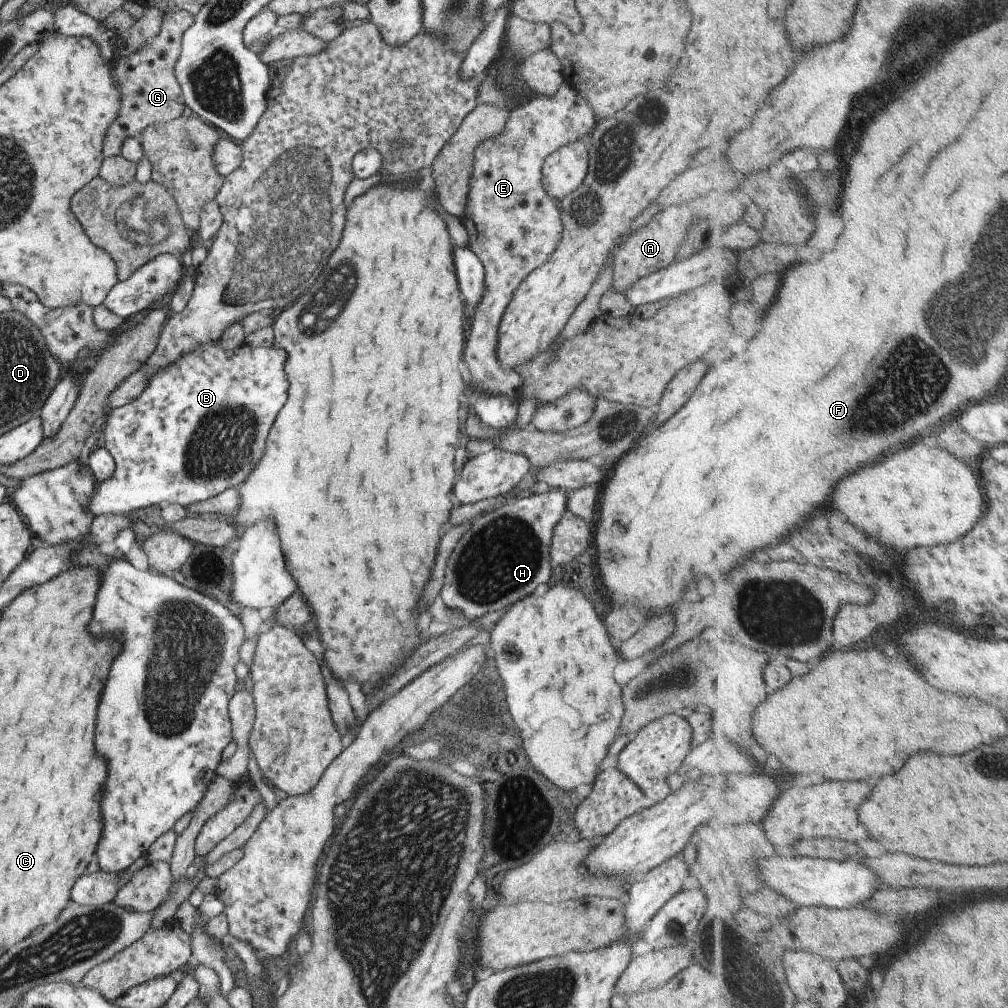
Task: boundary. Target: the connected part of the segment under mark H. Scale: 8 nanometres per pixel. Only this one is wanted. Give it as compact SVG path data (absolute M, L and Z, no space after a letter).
M544 488L534 495L505 503L479 518L457 539L446 558L444 577L438 595L445 609L459 613L462 618L472 619L472 614L499 614L516 600L531 595L545 587L551 576L550 542L553 527L565 512L565 493Z

